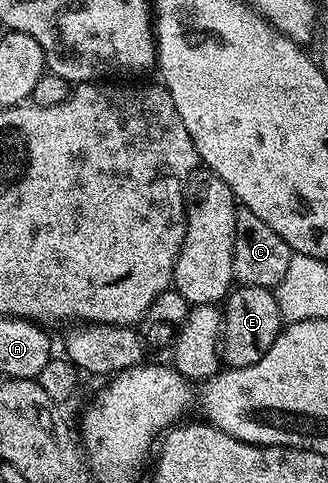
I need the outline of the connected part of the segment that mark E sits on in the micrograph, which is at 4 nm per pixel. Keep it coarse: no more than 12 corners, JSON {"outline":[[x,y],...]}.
{"outline":[[235,287],[224,301],[221,359],[252,366],[284,321],[271,289]]}

